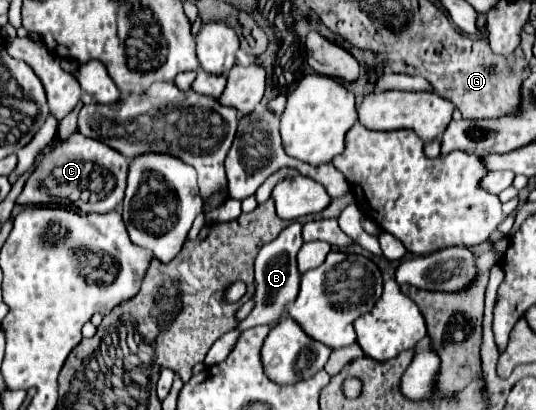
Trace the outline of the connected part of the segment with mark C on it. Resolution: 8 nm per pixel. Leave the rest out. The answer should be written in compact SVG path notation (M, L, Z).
M78 131L68 139L46 145L36 157L36 169L26 179L18 205L70 207L78 213L110 213L124 199L128 161L106 143L88 139Z

